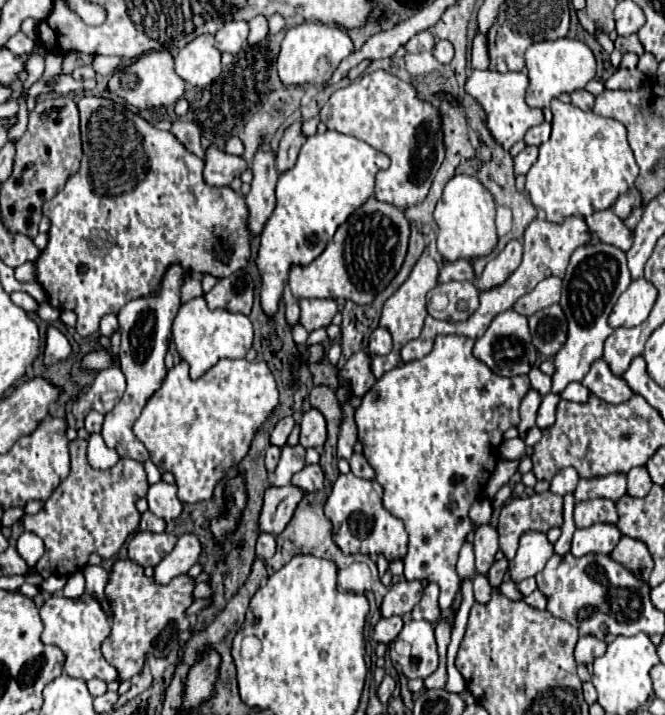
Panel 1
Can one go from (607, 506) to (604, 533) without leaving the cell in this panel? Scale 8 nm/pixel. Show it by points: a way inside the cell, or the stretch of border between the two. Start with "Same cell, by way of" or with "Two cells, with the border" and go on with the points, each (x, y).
Two cells, with the border (576, 529), (589, 528), (589, 526), (592, 526), (593, 524), (599, 522), (617, 525)

